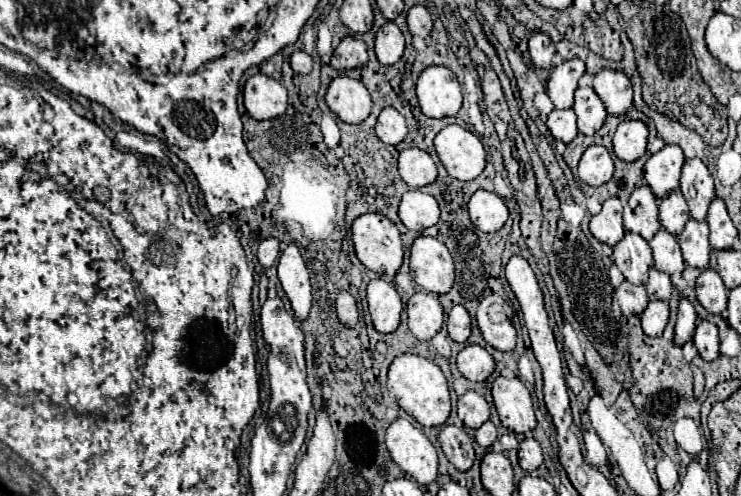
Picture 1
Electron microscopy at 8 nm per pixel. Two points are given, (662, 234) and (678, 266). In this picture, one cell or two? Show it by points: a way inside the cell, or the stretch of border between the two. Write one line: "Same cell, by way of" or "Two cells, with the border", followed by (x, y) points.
Same cell, by way of (673, 262)

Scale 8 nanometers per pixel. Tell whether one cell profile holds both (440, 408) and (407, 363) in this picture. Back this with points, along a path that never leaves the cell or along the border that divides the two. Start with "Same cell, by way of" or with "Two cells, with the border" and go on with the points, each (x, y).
Same cell, by way of (425, 385)

